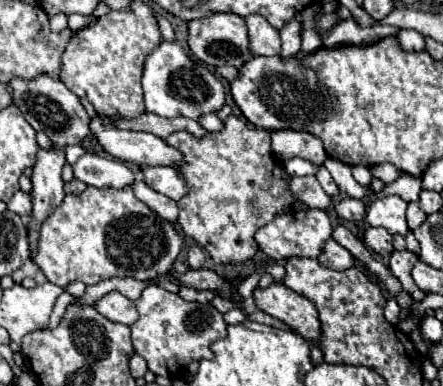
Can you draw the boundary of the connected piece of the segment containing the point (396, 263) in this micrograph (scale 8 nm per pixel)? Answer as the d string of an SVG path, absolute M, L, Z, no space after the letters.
M408 250L392 252L392 258L390 258L390 270L392 270L392 274L400 280L402 288L404 288L414 300L422 300L424 294L422 294L422 290L414 284L412 276L410 276L410 272L412 272L412 268L414 268L416 262L418 262L418 256L412 254L412 252L408 252Z

